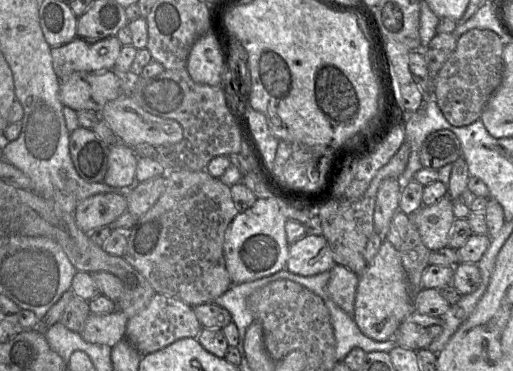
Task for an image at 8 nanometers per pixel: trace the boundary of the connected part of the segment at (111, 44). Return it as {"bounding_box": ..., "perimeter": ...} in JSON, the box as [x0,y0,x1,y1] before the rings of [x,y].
{"bounding_box":[51,36,121,80],"perimeter":[[[77,36],[67,44],[51,48],[52,65],[59,80],[74,72],[113,70],[121,47],[116,36],[102,40],[85,40]]]}

